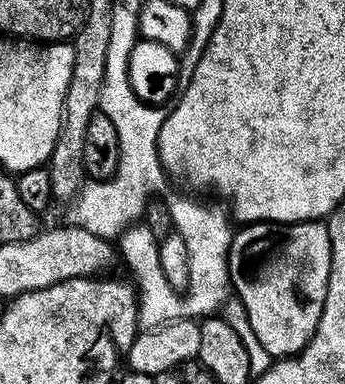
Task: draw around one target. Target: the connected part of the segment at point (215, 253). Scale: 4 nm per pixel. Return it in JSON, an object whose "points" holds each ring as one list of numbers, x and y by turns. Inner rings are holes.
{"points":[[176,200,168,204,175,231,185,240,186,250,189,252,189,282,186,291,181,294,168,284,166,278,141,275,138,280,138,324,141,329,159,328,161,324,168,324,172,320,207,318,221,311,219,308,223,306,228,292,230,296,228,247,232,244,234,227,232,228,233,221,229,213,219,203,216,204,199,204,196,200]]}

